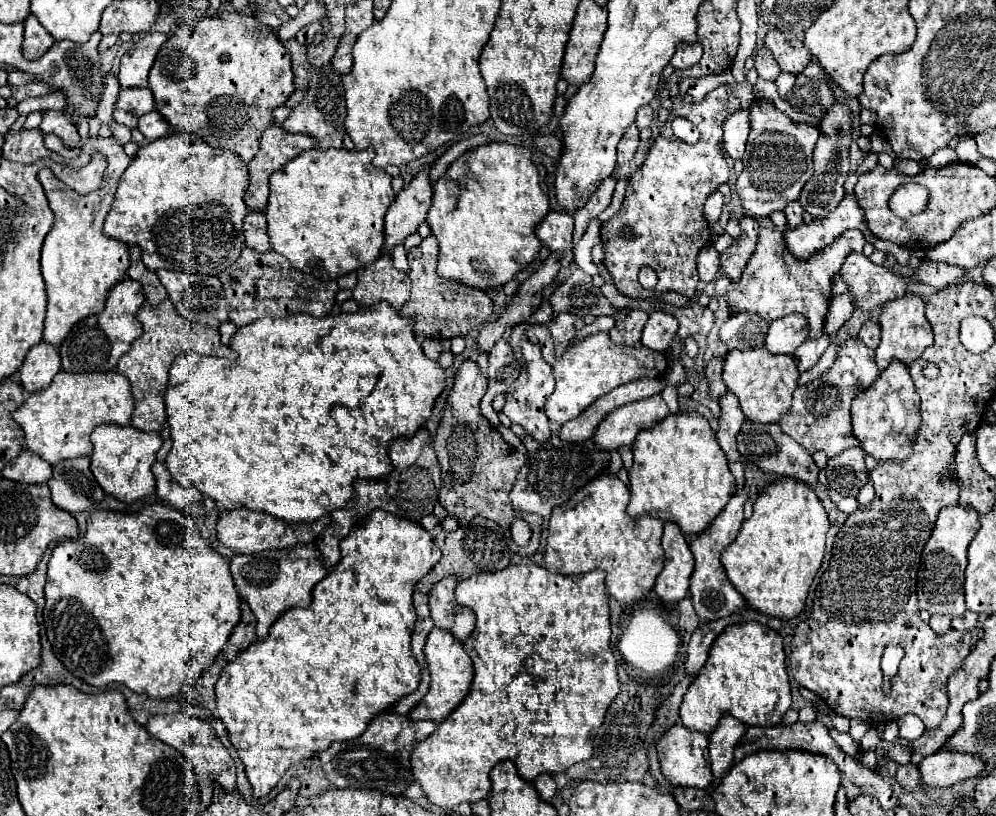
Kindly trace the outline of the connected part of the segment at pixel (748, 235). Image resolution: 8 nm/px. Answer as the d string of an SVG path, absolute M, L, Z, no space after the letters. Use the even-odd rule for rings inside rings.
M744 217L740 221L740 227L742 227L742 235L738 241L734 241L722 255L720 255L720 265L722 265L722 271L730 277L732 283L738 281L742 269L746 267L750 255L754 253L756 249L756 241L758 241L758 231L760 231L760 223L752 217Z

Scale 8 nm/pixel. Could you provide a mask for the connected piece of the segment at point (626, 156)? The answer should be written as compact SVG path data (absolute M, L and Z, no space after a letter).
M632 123L632 125L626 129L624 137L620 139L620 143L618 143L618 167L624 165L624 163L628 163L628 161L634 157L636 149L638 149L638 133L640 133L640 131L638 131L638 125Z

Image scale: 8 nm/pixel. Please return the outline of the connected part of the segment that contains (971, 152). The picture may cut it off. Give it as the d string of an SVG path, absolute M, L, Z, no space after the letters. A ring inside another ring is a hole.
M968 137L968 139L960 139L954 151L956 151L956 155L958 155L958 161L960 161L960 163L976 165L976 161L980 159L980 157L978 157L978 149L976 149L976 145L974 145L974 139L972 139L972 137Z

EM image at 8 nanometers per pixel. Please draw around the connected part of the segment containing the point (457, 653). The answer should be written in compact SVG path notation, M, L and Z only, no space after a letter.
M436 627L432 629L432 633L428 635L424 653L426 653L426 661L428 661L428 669L430 669L430 677L432 677L430 691L420 701L420 705L416 705L410 711L410 719L432 719L432 721L440 723L468 695L470 683L474 679L474 669L472 669L472 661L468 657L468 653L464 651L464 645L458 639L454 639L454 635L450 631L444 631L444 629L436 629Z

